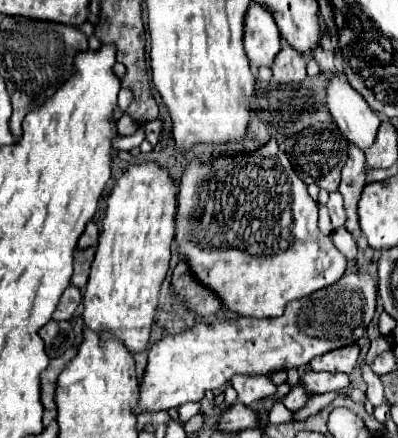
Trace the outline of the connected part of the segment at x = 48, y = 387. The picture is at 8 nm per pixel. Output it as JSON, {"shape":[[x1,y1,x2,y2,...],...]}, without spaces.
{"shape":[[68,349,62,357,56,357,50,361,50,365,40,373,40,399,42,399,42,405,44,409,54,409,56,403,54,403,54,391,56,391,56,379,60,375,60,371,72,361,72,357,76,355,76,349]]}

